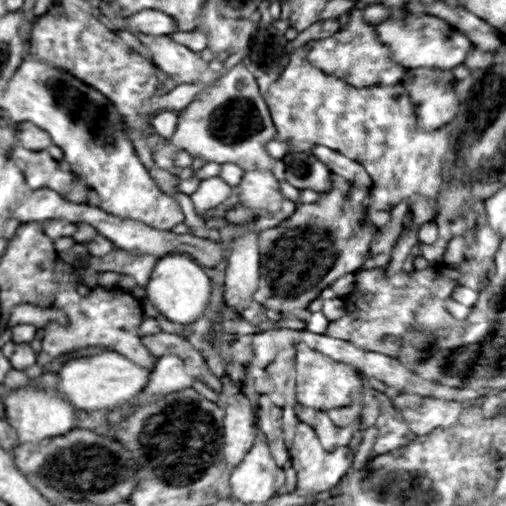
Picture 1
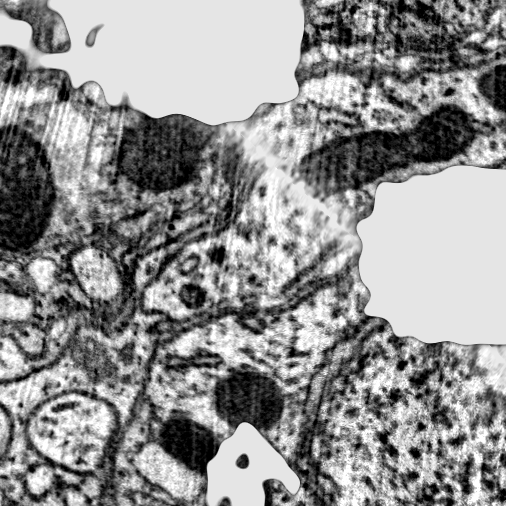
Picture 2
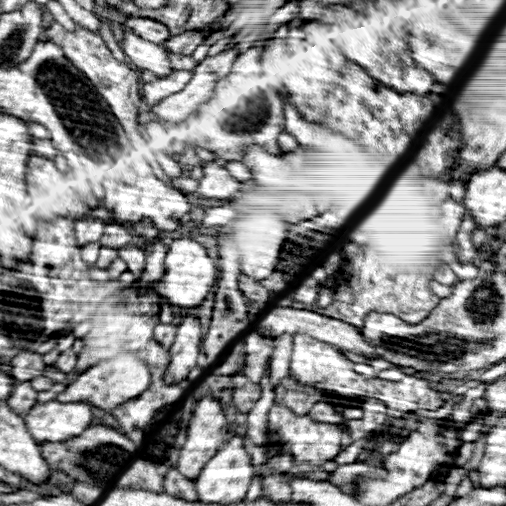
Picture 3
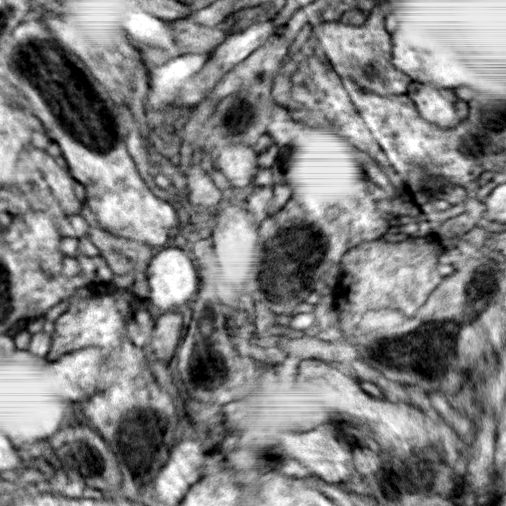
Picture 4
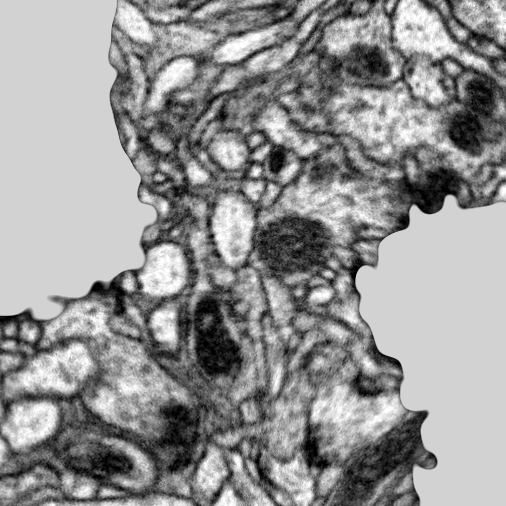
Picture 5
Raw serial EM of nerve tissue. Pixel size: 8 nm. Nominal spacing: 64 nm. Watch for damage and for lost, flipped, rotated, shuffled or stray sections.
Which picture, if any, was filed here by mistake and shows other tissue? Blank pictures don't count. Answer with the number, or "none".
2

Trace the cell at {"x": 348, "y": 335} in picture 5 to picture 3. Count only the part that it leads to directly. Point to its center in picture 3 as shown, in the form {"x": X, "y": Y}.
{"x": 336, "y": 332}

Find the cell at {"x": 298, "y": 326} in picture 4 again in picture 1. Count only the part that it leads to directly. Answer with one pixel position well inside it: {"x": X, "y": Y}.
{"x": 319, "y": 324}

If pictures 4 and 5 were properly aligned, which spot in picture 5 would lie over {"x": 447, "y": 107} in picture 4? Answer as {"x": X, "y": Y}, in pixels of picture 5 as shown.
{"x": 436, "y": 87}

